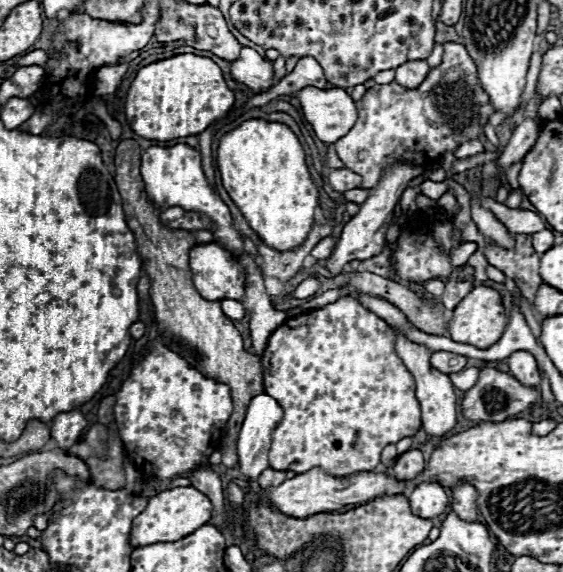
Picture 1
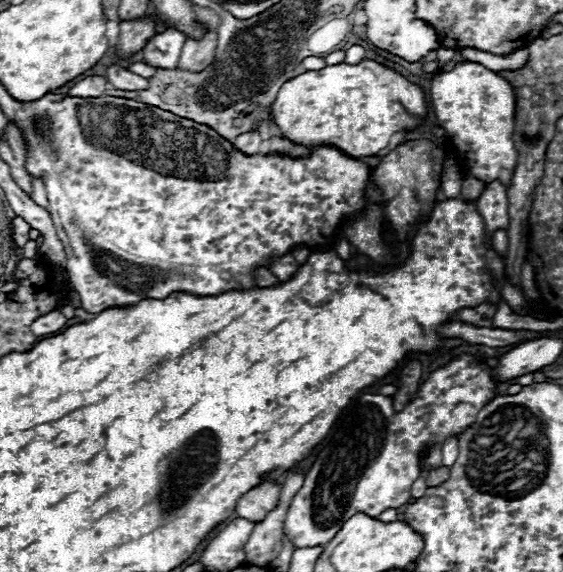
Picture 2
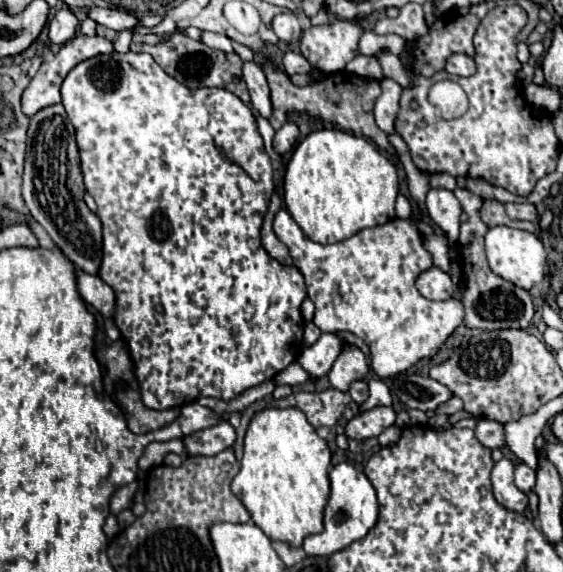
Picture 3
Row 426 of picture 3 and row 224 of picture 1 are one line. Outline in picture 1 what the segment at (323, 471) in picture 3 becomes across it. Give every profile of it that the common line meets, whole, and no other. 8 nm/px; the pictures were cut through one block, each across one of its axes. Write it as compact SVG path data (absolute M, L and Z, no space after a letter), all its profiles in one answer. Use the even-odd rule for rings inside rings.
M258 118L242 122L220 140L218 170L230 198L270 248L290 250L306 240L314 224L314 210L320 206L320 194L308 172L304 150L286 124Z

